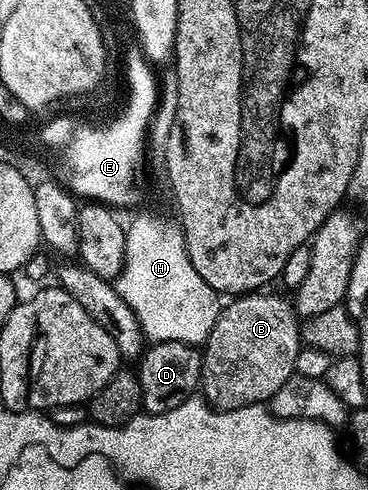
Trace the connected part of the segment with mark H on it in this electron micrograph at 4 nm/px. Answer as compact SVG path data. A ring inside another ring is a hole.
M151 214L126 225L124 268L115 287L136 314L146 337L154 343L179 341L202 345L208 340L221 309L218 293L191 265L180 227Z

